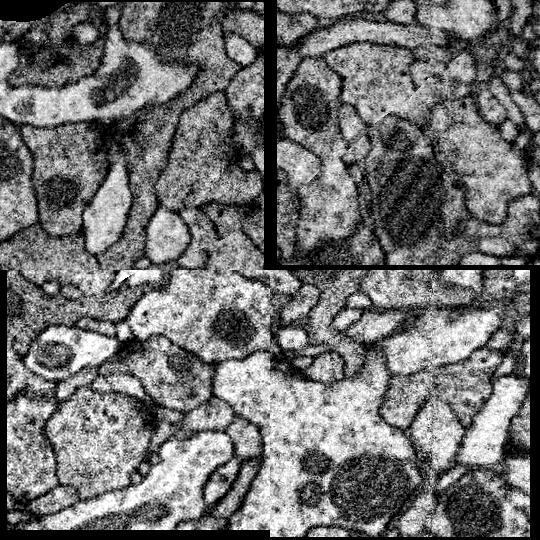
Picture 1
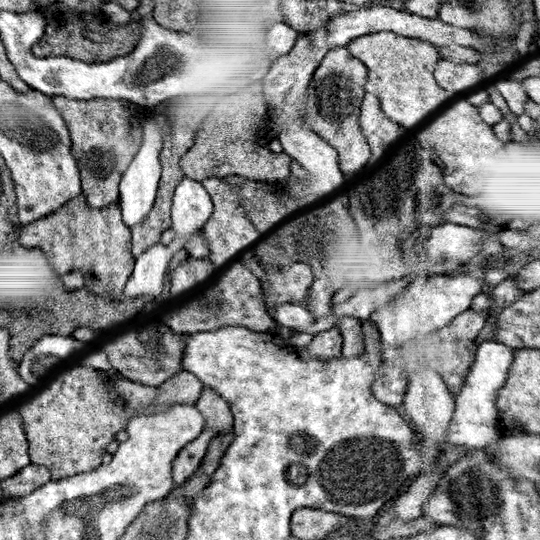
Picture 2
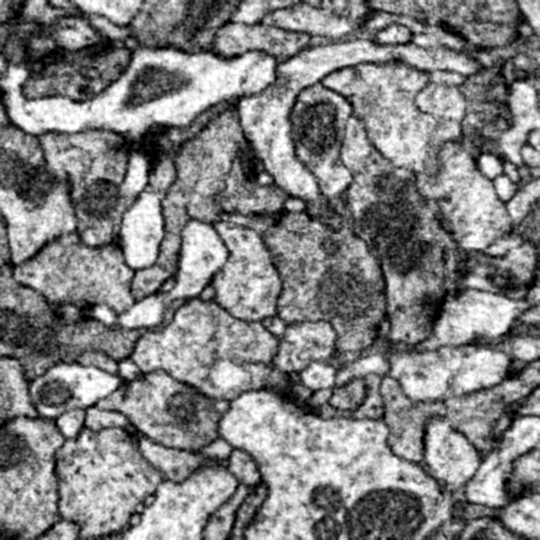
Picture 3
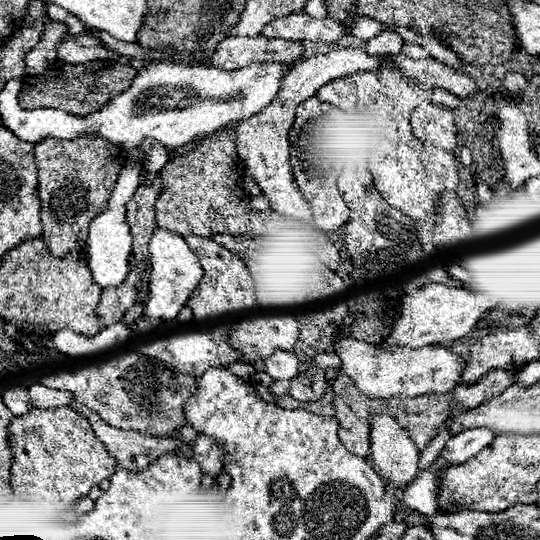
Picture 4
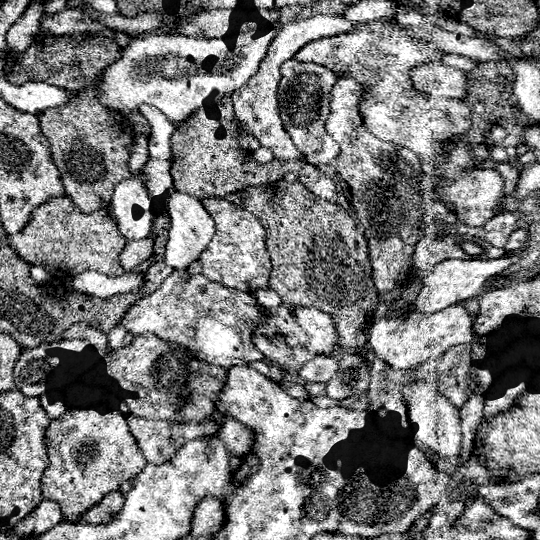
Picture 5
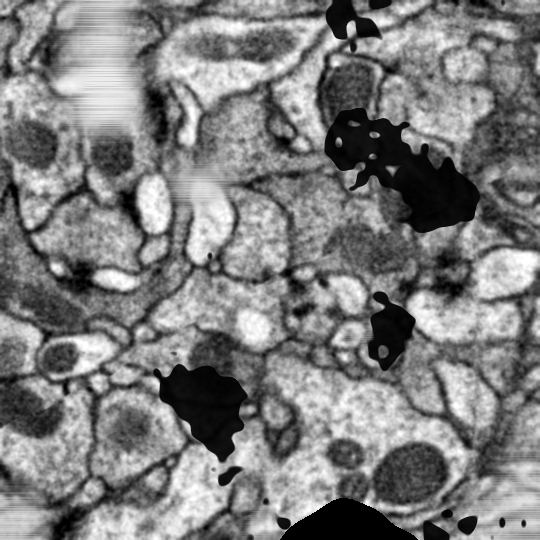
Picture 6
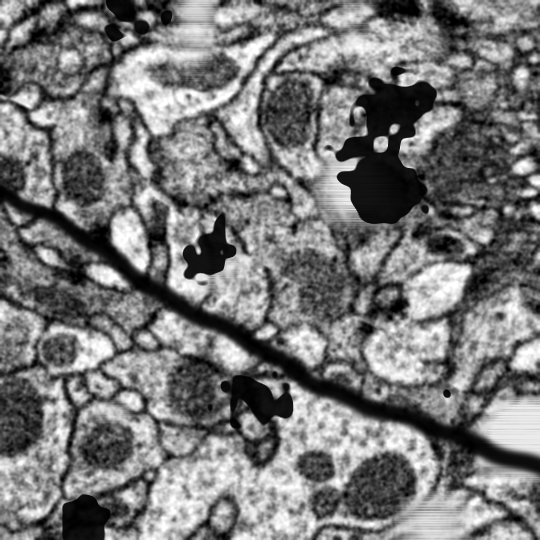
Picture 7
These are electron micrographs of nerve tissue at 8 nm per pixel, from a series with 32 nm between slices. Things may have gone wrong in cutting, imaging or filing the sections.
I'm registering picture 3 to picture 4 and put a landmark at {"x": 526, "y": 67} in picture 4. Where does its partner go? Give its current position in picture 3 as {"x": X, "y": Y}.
{"x": 534, "y": 48}

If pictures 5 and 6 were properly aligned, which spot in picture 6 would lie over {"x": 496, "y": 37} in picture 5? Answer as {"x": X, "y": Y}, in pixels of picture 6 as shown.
{"x": 515, "y": 17}

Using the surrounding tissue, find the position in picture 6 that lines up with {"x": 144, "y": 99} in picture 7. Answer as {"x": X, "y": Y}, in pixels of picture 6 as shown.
{"x": 197, "y": 76}

